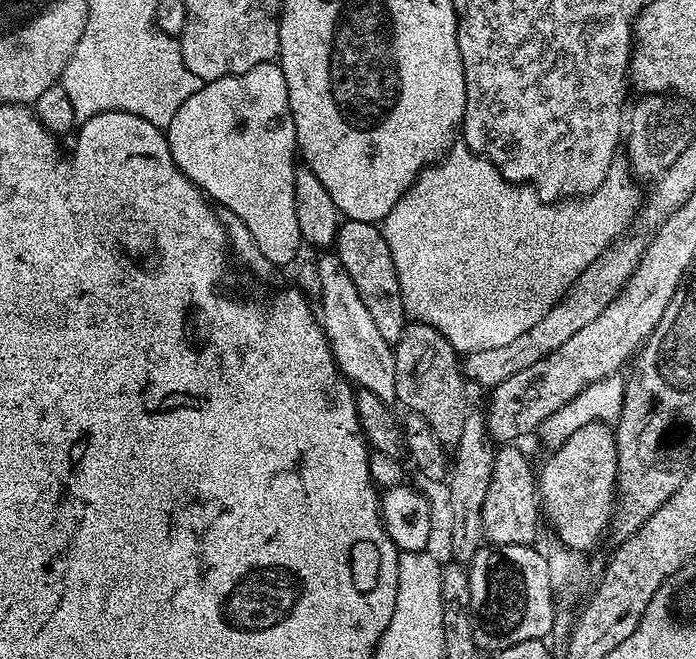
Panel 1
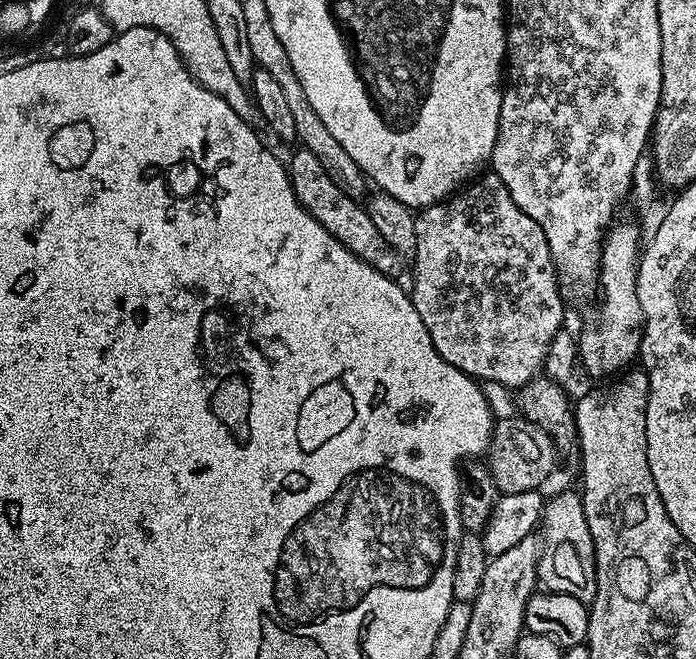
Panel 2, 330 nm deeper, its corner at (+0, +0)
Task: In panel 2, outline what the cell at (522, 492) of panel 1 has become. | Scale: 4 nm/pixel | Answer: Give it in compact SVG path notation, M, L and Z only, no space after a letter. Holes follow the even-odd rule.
M579 491L547 497L542 517L538 580L547 591L570 594L570 598L578 598L578 602L583 604L591 605L596 597L596 544L590 526L586 526L586 510Z

